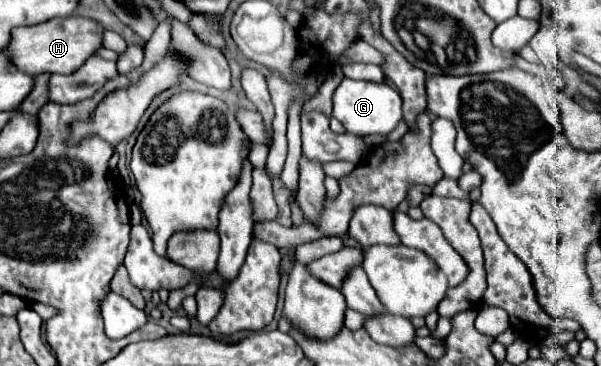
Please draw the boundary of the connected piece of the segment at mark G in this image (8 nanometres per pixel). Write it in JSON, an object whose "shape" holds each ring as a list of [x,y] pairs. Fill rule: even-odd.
{"shape":[[[343,78],[343,82],[337,86],[333,94],[333,118],[341,120],[347,132],[357,136],[369,136],[369,134],[391,134],[399,120],[403,118],[401,110],[401,96],[397,90],[393,90],[389,84],[381,82],[365,82],[365,80],[351,80]]]}

